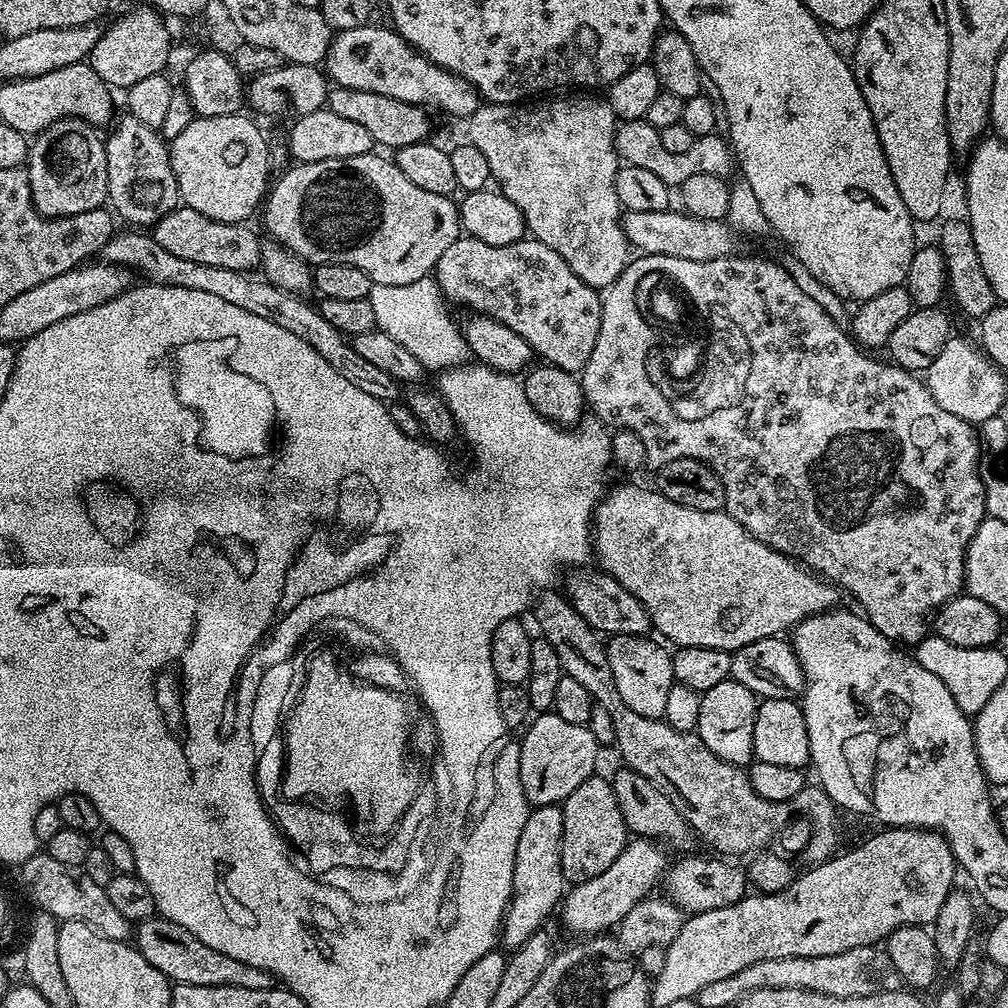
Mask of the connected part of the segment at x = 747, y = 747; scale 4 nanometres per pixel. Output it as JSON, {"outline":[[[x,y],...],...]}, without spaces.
{"outline":[[[734,679],[718,682],[718,686],[710,686],[700,697],[698,706],[698,726],[696,735],[706,742],[706,746],[722,762],[730,762],[737,766],[747,766],[754,757],[754,718],[758,698],[742,682]]]}

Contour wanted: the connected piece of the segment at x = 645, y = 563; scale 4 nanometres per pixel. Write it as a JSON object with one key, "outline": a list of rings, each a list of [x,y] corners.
{"outline":[[[624,484],[621,488],[615,488],[613,487],[596,507],[594,517],[595,559],[597,561],[600,559],[601,565],[599,564],[599,567],[607,575],[613,576],[623,588],[630,590],[630,594],[634,594],[634,598],[638,598],[638,602],[642,602],[642,606],[646,606],[646,610],[652,619],[653,629],[657,633],[660,631],[665,636],[663,639],[669,645],[676,648],[702,646],[703,648],[713,648],[714,650],[733,653],[737,648],[746,646],[750,642],[758,642],[767,636],[780,636],[787,633],[795,628],[797,624],[801,624],[807,616],[829,611],[841,603],[841,593],[835,584],[825,580],[823,576],[817,576],[815,572],[805,568],[800,561],[794,560],[773,548],[767,548],[762,542],[758,542],[735,518],[728,515],[727,511],[703,512],[702,510],[690,510],[690,506],[678,506],[678,502],[670,502],[670,498],[666,498],[652,486],[639,488],[636,484]]]}

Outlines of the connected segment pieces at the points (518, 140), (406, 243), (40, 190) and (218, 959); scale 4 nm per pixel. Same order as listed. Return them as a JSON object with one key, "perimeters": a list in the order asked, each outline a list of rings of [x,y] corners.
{"perimeters":[[[[556,94],[539,102],[481,103],[478,111],[467,117],[466,140],[482,150],[495,187],[522,210],[524,226],[531,239],[550,246],[550,250],[554,250],[582,282],[603,290],[612,285],[628,265],[630,245],[624,233],[620,199],[616,193],[616,172],[622,167],[622,161],[616,155],[618,121],[607,99],[600,97],[599,100],[596,96],[599,95]]],[[[373,150],[366,154],[358,154],[355,158],[326,158],[322,162],[310,162],[302,164],[293,163],[289,172],[281,174],[280,178],[271,185],[270,191],[265,195],[262,201],[262,216],[264,212],[264,228],[268,231],[267,235],[276,243],[287,246],[295,256],[302,260],[308,261],[309,265],[318,264],[349,264],[350,266],[358,266],[358,270],[362,270],[368,275],[373,285],[379,286],[406,286],[410,282],[418,282],[418,278],[423,276],[432,276],[438,258],[442,258],[442,254],[446,254],[446,250],[454,241],[459,240],[462,235],[460,226],[460,210],[455,199],[443,196],[442,194],[429,194],[428,191],[414,186],[414,182],[410,182],[410,178],[406,178],[406,174],[402,174],[402,170],[398,170],[395,159],[388,160],[379,151]]],[[[66,119],[54,122],[46,130],[37,132],[28,150],[26,171],[30,182],[32,207],[41,216],[73,216],[86,210],[101,207],[108,198],[108,179],[106,178],[106,150],[104,140],[97,129],[85,120]]],[[[157,914],[150,920],[141,920],[134,928],[134,947],[172,984],[189,984],[190,986],[242,986],[242,990],[266,990],[273,987],[274,977],[266,970],[258,970],[258,966],[250,966],[247,962],[238,962],[238,958],[230,958],[226,954],[218,954],[218,950],[210,950],[210,946],[198,942],[190,930],[178,926],[178,922],[165,920]]]]}

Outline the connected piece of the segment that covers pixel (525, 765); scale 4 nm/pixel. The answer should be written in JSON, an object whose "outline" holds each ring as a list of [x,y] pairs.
{"outline":[[[551,710],[539,713],[527,725],[526,731],[528,733],[524,740],[519,741],[520,777],[524,796],[532,806],[563,805],[564,799],[574,794],[574,790],[578,790],[578,786],[582,786],[582,782],[586,782],[586,778],[597,771],[598,745],[595,736],[587,724],[566,722]]]}

